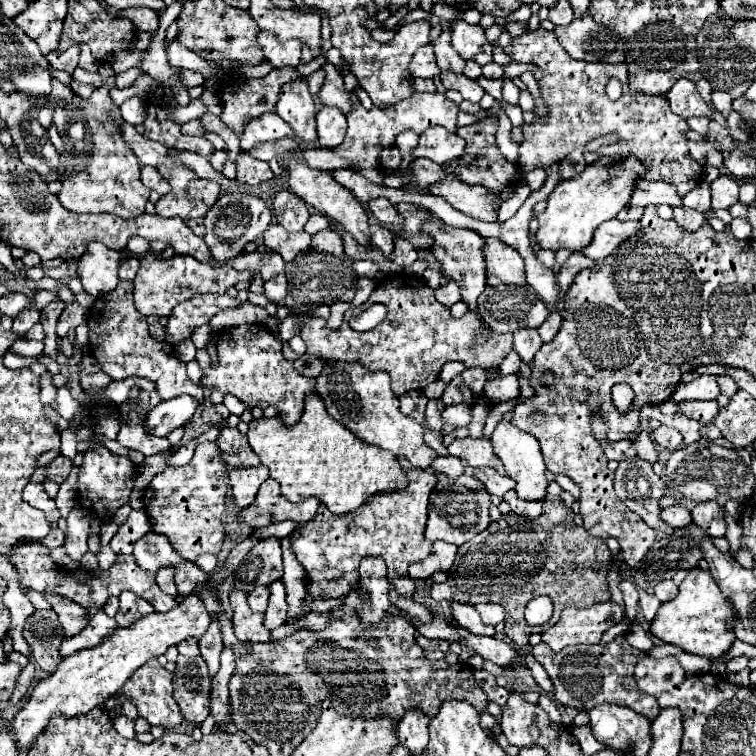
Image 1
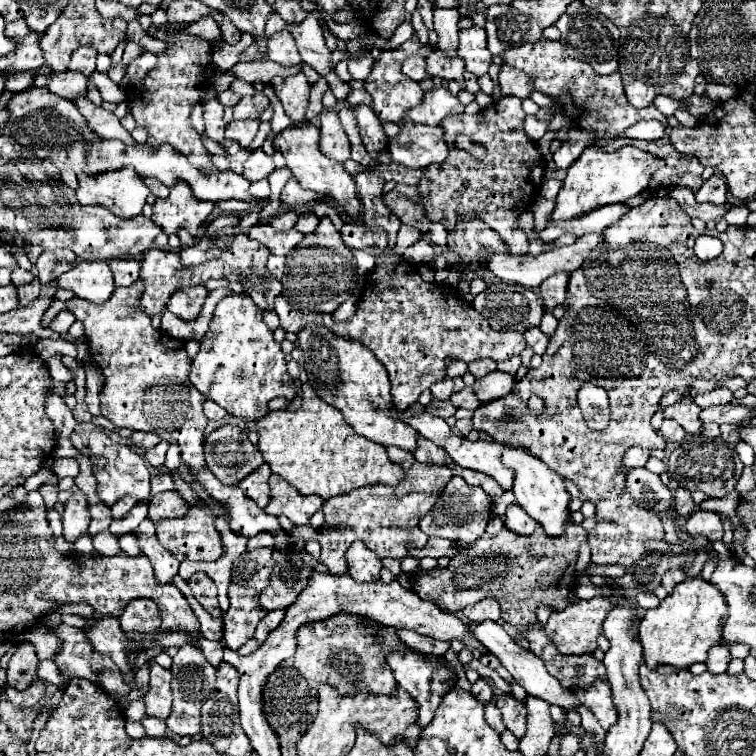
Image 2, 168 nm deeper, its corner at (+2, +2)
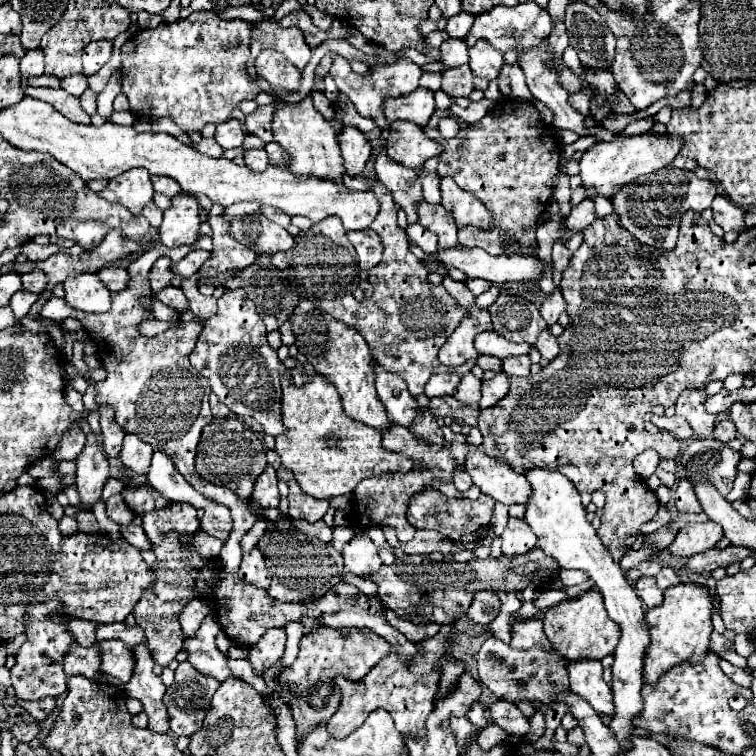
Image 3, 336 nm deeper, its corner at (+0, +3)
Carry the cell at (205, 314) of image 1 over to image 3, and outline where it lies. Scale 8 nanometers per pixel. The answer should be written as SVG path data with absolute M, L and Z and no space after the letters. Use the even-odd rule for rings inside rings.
M167 287L167 289L159 291L159 293L155 293L155 297L163 305L169 305L171 309L175 309L177 313L181 313L181 311L185 311L189 307L189 301L185 299L185 295L183 295L183 291L179 287Z

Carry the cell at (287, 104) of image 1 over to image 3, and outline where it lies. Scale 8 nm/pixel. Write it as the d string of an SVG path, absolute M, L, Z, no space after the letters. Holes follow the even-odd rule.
M265 49L259 53L257 61L257 75L265 79L271 85L281 85L285 89L297 89L301 81L301 73L293 69L291 61L287 61L281 53L275 53L273 49Z

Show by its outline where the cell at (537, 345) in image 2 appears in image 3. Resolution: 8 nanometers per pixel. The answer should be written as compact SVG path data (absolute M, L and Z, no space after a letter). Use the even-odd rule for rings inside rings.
M545 329L545 331L541 331L541 333L539 333L539 339L537 339L535 347L539 349L541 357L543 357L543 359L547 359L547 361L553 361L553 359L559 355L557 339L551 335L551 331L549 331L549 329Z

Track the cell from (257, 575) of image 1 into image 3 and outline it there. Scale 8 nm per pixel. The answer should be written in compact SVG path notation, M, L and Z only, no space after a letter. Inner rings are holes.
M257 547L251 549L249 553L243 553L239 575L241 575L243 581L253 583L255 587L261 587L261 589L267 589L267 585L271 585L269 569L265 567L263 553Z

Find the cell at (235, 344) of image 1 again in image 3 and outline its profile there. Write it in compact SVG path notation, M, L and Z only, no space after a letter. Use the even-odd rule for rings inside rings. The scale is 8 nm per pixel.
M245 289L225 291L217 303L219 303L219 309L211 319L205 321L203 331L197 339L197 345L189 353L189 361L209 381L209 387L219 397L219 401L225 403L241 421L245 421L249 429L277 437L285 433L285 427L281 421L281 381L285 377L291 379L291 373L279 361L277 351L269 347L263 319L257 315L255 303L247 297Z

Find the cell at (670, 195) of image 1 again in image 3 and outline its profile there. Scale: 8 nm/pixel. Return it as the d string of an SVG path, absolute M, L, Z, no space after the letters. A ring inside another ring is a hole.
M717 195L713 199L713 221L723 227L723 231L743 231L745 229L745 209L737 207L731 199Z

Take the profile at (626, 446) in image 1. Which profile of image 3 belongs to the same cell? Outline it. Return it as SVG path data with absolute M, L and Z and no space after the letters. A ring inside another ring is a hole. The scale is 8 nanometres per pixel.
M649 449L649 451L645 451L645 453L641 453L641 455L633 461L635 473L637 473L641 479L651 477L651 475L655 473L657 465L659 465L659 455L657 455L655 451L651 451L651 449Z

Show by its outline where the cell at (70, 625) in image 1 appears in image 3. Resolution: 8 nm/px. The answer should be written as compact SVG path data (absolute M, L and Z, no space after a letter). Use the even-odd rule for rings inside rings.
M135 647L135 671L131 681L125 685L129 697L135 697L143 703L143 711L149 717L149 729L155 733L167 733L167 709L163 705L165 685L161 677L153 675L153 661L147 647Z

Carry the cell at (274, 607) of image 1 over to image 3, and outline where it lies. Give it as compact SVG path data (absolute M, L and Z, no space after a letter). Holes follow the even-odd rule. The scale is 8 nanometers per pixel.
M269 629L257 645L249 649L249 661L253 665L255 675L263 675L269 667L273 667L285 649L285 629Z

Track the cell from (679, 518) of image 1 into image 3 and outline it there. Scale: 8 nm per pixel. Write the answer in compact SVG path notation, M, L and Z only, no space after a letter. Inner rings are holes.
M681 479L677 483L677 489L675 489L675 505L679 511L685 511L685 513L701 513L701 505L693 493L693 487L687 479Z

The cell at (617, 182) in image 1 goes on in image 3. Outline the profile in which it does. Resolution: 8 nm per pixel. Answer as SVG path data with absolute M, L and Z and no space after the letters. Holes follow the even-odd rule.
M645 131L639 135L619 135L613 141L601 141L595 143L591 149L587 149L581 157L581 179L583 179L583 187L595 187L601 195L609 197L613 191L621 189L623 185L627 185L629 181L647 175L647 173L655 173L661 167L667 167L675 157L677 151L681 151L683 147L683 139L679 137L665 137L665 135L657 135L653 131Z

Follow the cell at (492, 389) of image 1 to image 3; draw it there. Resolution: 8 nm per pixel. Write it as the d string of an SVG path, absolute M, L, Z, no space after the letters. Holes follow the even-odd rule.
M497 373L491 381L483 381L483 387L481 387L481 401L479 405L485 409L485 407L493 407L497 401L501 401L509 391L509 377L505 373Z

